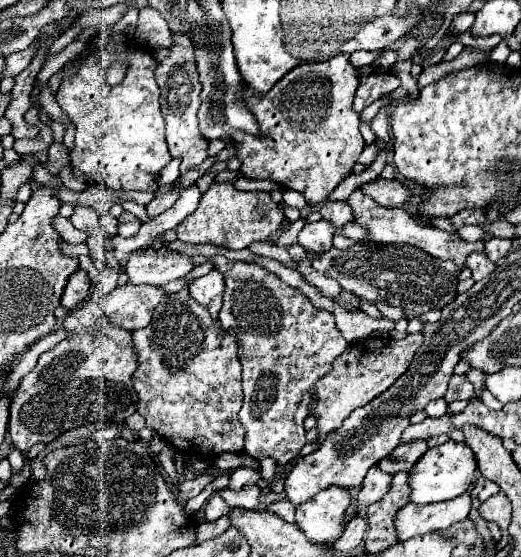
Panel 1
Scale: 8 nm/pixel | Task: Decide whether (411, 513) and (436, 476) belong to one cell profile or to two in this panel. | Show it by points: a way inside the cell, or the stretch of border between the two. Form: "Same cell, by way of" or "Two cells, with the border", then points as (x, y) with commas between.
Two cells, with the border (409, 503), (419, 505), (435, 504), (436, 502), (444, 502), (444, 500), (452, 500), (452, 498), (457, 498), (460, 494), (468, 492)

